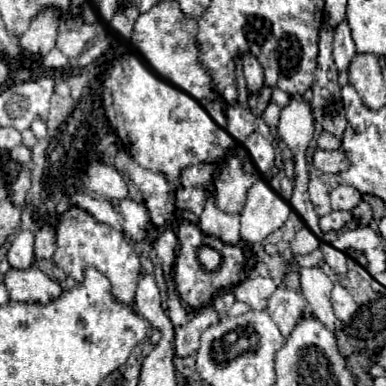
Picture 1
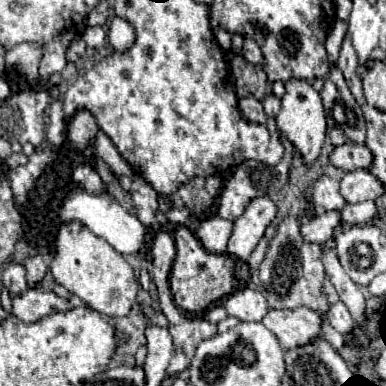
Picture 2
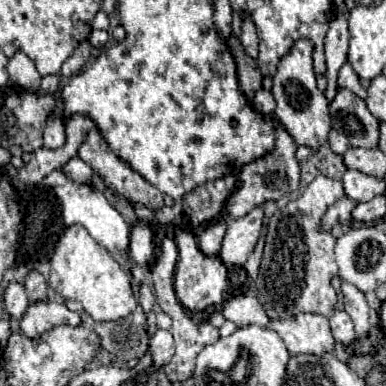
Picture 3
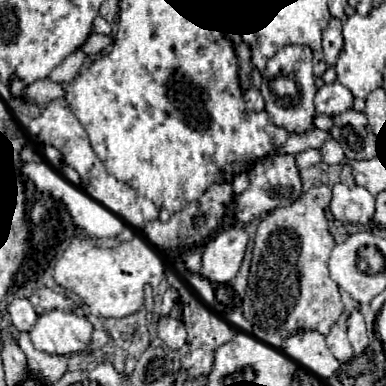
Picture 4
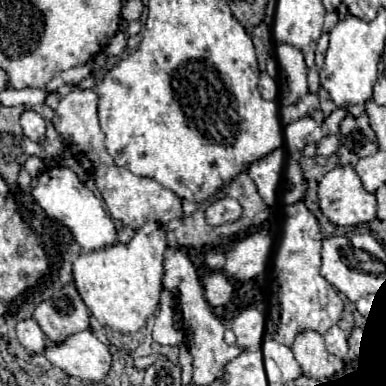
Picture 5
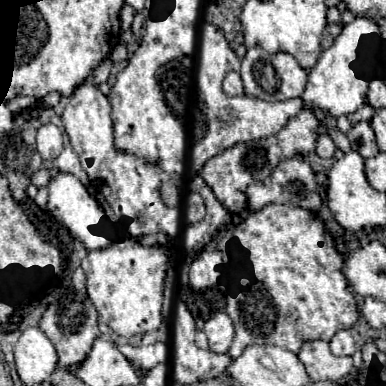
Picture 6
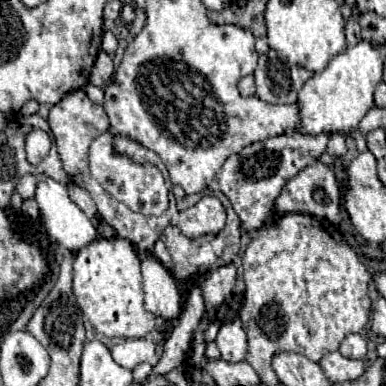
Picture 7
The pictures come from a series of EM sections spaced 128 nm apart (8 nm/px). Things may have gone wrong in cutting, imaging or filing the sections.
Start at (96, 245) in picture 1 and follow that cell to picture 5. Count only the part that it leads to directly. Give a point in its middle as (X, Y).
(119, 286)

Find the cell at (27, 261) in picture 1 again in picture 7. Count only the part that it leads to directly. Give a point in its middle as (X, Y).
(23, 362)

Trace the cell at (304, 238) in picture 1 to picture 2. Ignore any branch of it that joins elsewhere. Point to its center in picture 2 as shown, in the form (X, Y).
(318, 231)

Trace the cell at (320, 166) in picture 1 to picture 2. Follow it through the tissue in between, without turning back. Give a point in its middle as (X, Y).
(350, 157)

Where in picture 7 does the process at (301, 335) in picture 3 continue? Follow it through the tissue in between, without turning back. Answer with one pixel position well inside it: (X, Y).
(337, 368)

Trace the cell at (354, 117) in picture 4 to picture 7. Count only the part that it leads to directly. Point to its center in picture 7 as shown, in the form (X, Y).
(376, 140)

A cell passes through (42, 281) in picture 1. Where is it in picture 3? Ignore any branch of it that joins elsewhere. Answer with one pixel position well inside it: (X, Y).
(40, 316)

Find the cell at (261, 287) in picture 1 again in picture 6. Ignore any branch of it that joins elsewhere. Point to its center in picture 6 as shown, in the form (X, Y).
(219, 331)

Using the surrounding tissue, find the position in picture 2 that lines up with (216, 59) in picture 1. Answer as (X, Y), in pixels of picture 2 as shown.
(220, 54)

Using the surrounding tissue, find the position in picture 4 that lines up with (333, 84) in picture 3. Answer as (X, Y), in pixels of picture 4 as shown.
(328, 89)

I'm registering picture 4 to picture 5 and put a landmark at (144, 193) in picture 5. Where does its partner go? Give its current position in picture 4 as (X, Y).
(128, 200)

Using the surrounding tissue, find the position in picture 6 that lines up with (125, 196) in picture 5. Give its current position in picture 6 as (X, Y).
(132, 197)

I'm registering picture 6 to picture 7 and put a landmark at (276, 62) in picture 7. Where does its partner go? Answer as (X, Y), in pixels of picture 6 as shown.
(258, 61)

